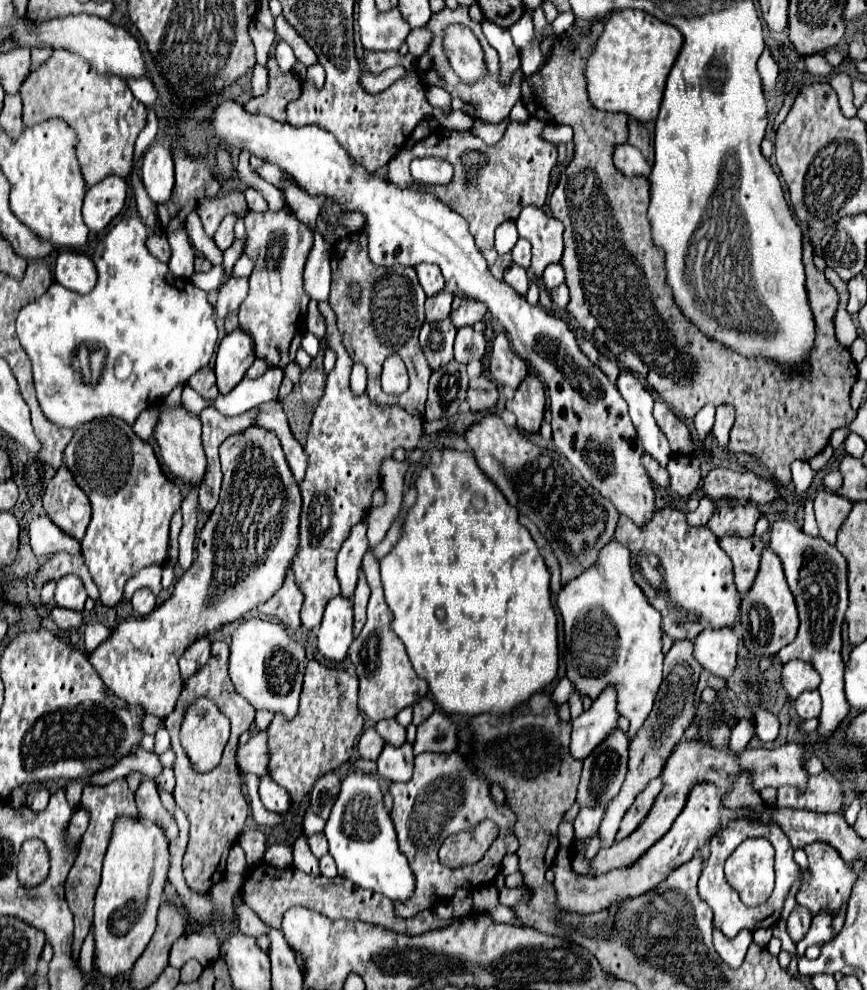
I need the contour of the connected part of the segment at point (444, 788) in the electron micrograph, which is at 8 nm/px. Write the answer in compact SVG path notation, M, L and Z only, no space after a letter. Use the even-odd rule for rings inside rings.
M420 753L414 759L412 779L406 783L390 783L388 787L394 807L392 821L398 833L400 851L408 857L408 863L416 875L418 887L416 895L408 903L394 903L396 913L400 917L416 915L416 911L432 909L434 903L430 899L432 891L440 899L450 899L456 887L474 889L476 885L488 885L500 871L502 857L506 853L514 853L518 849L518 839L514 835L516 815L506 805L496 805L490 797L488 783L484 779L470 773L466 759L460 753ZM474 819L492 819L500 827L498 839L492 843L488 853L474 865L464 865L458 869L450 869L438 861L438 847L442 839L464 829Z

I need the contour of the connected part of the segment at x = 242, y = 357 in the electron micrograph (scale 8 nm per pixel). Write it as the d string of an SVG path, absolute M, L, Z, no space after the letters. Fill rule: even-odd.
M234 329L220 341L214 371L218 391L222 395L228 395L244 379L254 357L256 355L252 347L252 337L242 329Z

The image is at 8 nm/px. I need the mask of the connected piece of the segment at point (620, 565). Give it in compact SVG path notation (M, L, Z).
M616 539L606 543L598 555L598 561L584 569L578 577L568 581L564 589L558 595L558 611L564 621L564 639L566 639L566 677L574 681L576 691L580 695L590 695L596 699L596 695L608 685L616 683L620 691L620 715L630 719L628 739L632 739L644 719L648 717L648 711L652 711L658 687L662 683L662 629L660 629L660 613L646 601L646 595L636 585L632 577L632 565L630 565L630 549L620 545Z

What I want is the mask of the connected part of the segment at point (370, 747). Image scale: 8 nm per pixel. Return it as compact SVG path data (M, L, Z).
M372 727L366 729L366 731L360 735L358 745L356 745L358 753L360 753L364 759L372 759L372 761L378 759L382 747L384 747L384 739L382 739Z

